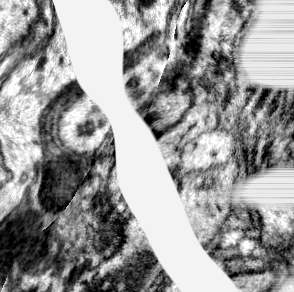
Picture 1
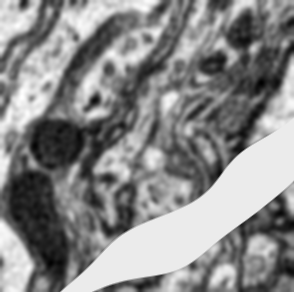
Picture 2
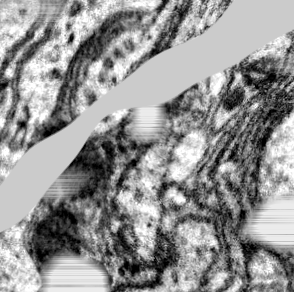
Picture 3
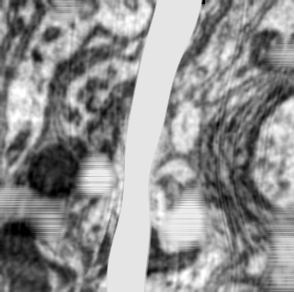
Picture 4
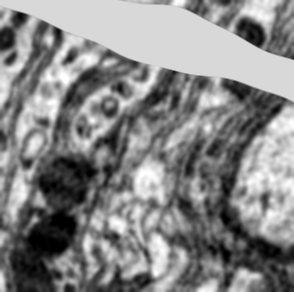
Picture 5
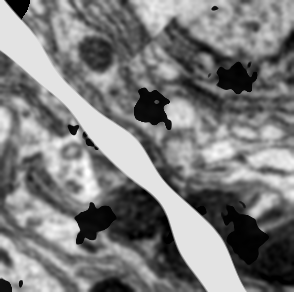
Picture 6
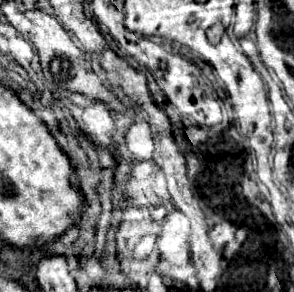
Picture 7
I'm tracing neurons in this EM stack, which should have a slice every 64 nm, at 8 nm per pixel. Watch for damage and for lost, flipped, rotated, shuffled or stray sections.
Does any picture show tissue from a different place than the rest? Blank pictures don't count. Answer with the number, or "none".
none

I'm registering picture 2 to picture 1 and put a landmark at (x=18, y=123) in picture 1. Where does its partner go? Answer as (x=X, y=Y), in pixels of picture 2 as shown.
(x=42, y=80)

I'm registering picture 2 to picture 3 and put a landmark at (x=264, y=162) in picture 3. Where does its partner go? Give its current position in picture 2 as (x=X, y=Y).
(x=242, y=135)

